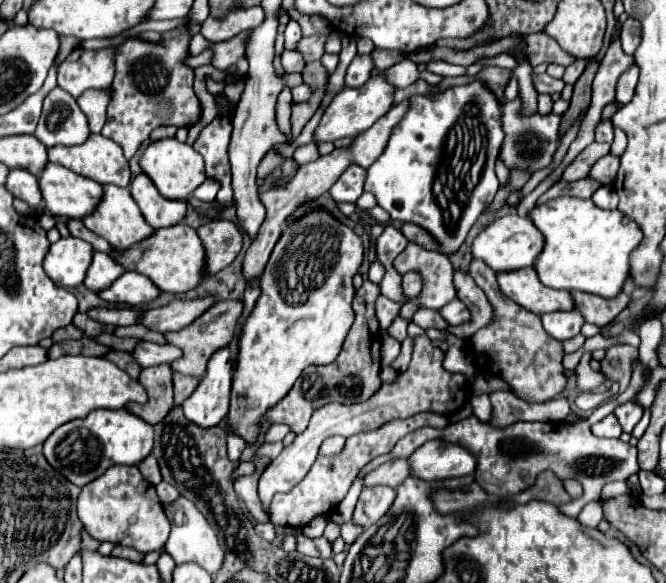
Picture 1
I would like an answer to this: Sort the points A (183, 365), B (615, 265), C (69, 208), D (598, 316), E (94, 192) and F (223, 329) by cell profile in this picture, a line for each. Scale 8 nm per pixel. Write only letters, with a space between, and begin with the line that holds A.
A F
B
C E
D

